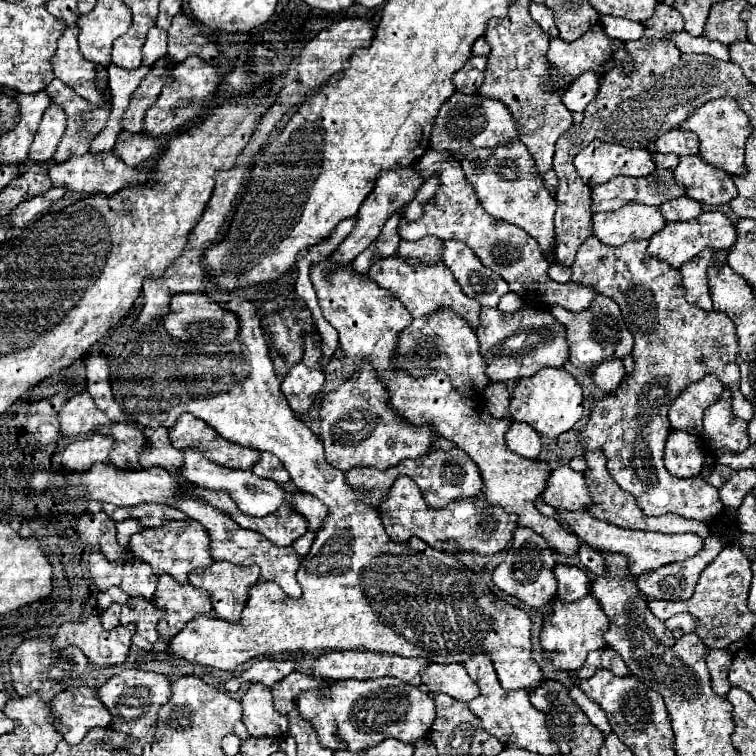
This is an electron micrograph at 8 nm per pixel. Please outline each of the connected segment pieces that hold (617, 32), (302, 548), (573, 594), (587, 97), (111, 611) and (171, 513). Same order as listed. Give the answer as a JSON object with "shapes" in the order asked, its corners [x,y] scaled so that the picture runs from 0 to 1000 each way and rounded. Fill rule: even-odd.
{"shapes":[[[[794,21],[794,32],[799,34],[799,42],[807,50],[815,50],[815,53],[823,53],[823,56],[844,53],[852,45],[849,32],[836,29],[836,26],[825,26],[825,24],[817,24],[817,21]]],[[[407,701],[402,709],[397,709],[397,712],[386,720],[386,722],[389,722],[389,728],[394,728],[394,733],[397,733],[397,735],[405,735],[410,729],[413,717],[415,717],[415,709],[418,709],[418,706]]],[[[735,746],[733,751],[738,767],[738,791],[757,796],[772,791],[780,783],[780,759],[772,751],[754,746]]],[[[778,93],[767,98],[767,103],[762,103],[762,108],[757,108],[751,122],[743,127],[746,140],[751,140],[751,146],[757,148],[772,148],[772,143],[788,130],[794,108],[796,103],[788,95]]],[[[151,796],[146,804],[140,804],[135,812],[132,812],[132,820],[138,825],[140,833],[148,833],[159,825],[159,799]]],[[[183,667],[175,672],[153,672],[148,685],[153,690],[175,685],[196,698],[196,696],[217,693],[217,688],[225,688],[225,685],[249,685],[249,683],[228,669],[220,669],[220,667]]]]}

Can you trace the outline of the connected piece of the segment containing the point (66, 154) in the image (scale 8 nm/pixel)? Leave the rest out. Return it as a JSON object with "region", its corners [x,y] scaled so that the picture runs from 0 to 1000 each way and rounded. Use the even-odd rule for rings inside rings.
{"region":[[[71,103],[71,106],[61,114],[61,124],[66,127],[69,138],[79,138],[82,146],[87,146],[87,161],[90,161],[87,175],[85,175],[85,180],[82,180],[82,185],[79,185],[79,190],[77,190],[71,206],[69,206],[69,217],[79,217],[79,214],[90,212],[90,209],[98,206],[98,204],[111,204],[111,201],[116,201],[116,198],[119,198],[119,188],[127,183],[127,177],[135,175],[135,169],[138,169],[140,161],[143,161],[143,153],[146,153],[146,146],[148,146],[148,135],[140,132],[140,135],[135,135],[132,140],[122,140],[122,135],[106,130],[95,116],[90,116],[87,111],[82,111],[77,103]]]}

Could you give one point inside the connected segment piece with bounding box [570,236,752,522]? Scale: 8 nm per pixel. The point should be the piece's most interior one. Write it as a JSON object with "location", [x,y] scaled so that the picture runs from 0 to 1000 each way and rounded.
{"location":[893,454]}

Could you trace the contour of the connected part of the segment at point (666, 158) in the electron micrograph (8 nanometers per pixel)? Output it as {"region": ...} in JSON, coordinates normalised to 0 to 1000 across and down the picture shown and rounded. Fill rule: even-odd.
{"region":[[[865,201],[865,217],[870,220],[870,222],[886,222],[886,225],[892,225],[894,220],[897,220],[897,204],[868,204]]]}

